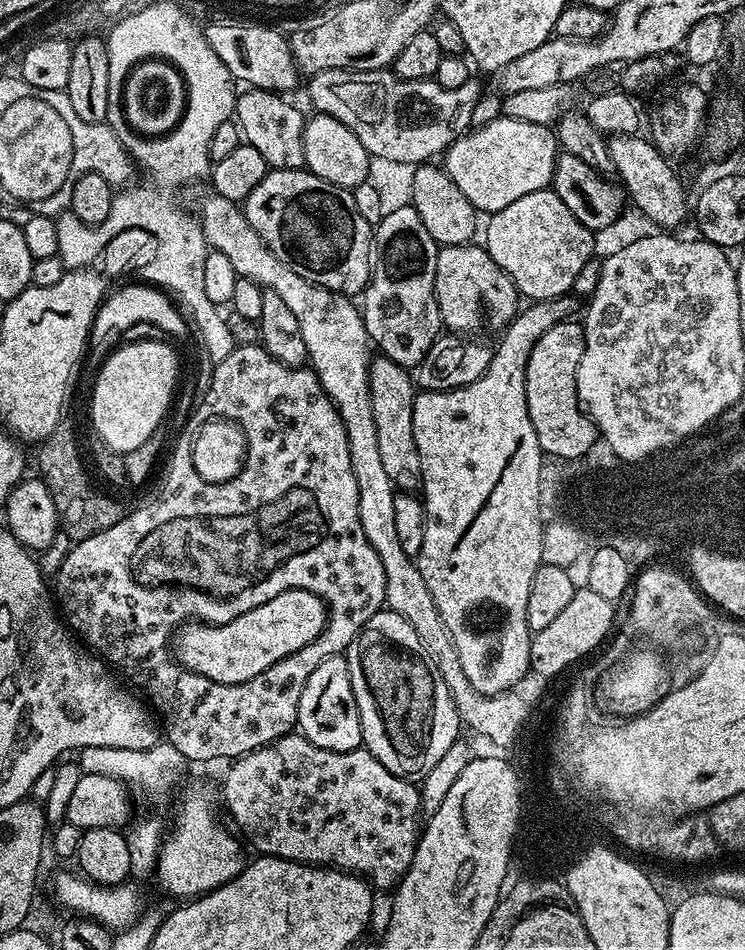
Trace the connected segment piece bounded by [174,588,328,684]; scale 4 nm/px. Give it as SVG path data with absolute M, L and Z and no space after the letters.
M295 588L278 594L278 598L270 598L270 602L248 612L248 660L243 660L240 656L232 657L236 652L236 644L224 637L225 629L220 626L211 629L212 644L200 644L196 636L187 640L186 637L177 635L174 652L183 667L189 672L195 672L205 681L241 684L268 671L270 666L274 666L282 658L302 650L302 646L314 642L320 637L320 631L327 620L328 609L324 599L313 592Z

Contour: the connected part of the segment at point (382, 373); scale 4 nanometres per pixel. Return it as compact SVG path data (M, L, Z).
M383 354L377 355L368 365L368 381L370 382L370 410L374 413L374 431L378 438L378 454L382 467L386 470L386 478L390 478L393 488L401 493L419 493L424 479L422 478L422 462L418 458L418 450L414 442L414 402L417 385L410 375L409 369L396 364Z

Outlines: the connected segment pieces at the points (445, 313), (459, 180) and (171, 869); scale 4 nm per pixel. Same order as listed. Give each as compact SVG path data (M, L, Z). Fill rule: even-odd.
M476 242L458 246L445 244L440 248L438 262L434 270L434 290L436 291L441 325L449 333L463 334L468 338L483 337L483 332L503 333L522 304L522 297L517 292L514 282L506 274L506 270L502 270L502 266L498 266L498 262L494 262L494 258L490 258L487 248Z
M500 115L497 120L491 120L488 124L481 124L459 136L449 146L442 156L442 167L448 177L470 198L477 213L491 214L498 210L506 210L510 202L518 202L518 198L525 194L534 194L534 190L542 190L549 187L554 174L556 157L558 155L558 141L556 133L547 124L535 124L534 122L522 122L506 115Z
M192 784L180 809L176 812L176 821L172 824L172 833L167 833L166 839L160 846L160 857L156 859L155 879L160 879L160 884L172 896L184 896L180 898L195 898L203 896L206 892L213 892L218 886L233 880L244 869L246 855L240 849L241 841L231 836L222 825L216 824L217 793L208 784Z

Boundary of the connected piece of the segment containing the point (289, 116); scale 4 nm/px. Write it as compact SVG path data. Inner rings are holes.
M248 88L241 91L236 98L234 119L240 126L243 139L254 146L254 150L258 150L262 158L266 158L269 169L304 168L302 134L306 116L288 100L291 99L279 92L267 92L261 88Z

